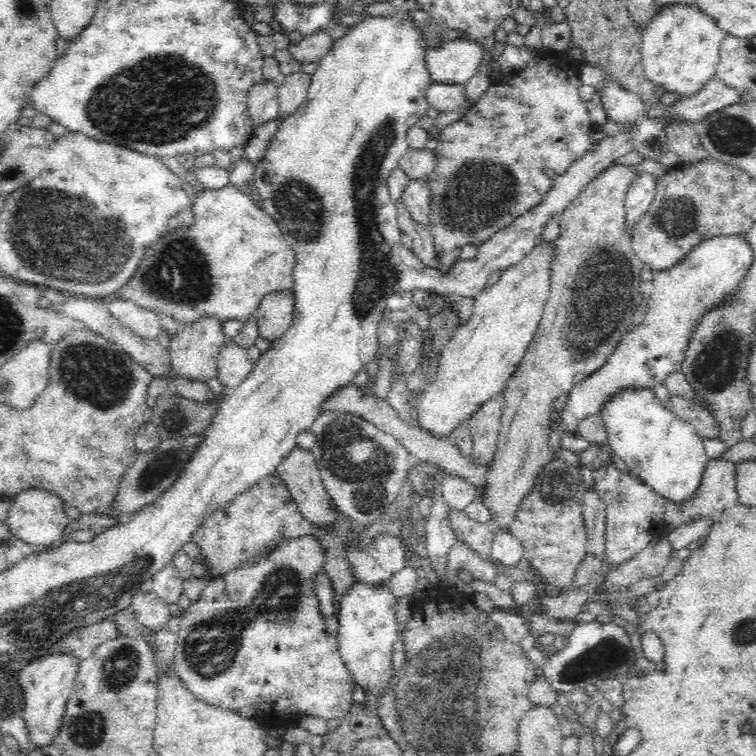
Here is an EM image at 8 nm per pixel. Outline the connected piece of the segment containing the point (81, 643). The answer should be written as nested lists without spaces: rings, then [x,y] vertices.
[[[112,620],[82,627],[68,633],[61,641],[49,647],[50,655],[68,654],[78,662],[92,657],[93,650],[108,639],[118,637],[118,629]]]

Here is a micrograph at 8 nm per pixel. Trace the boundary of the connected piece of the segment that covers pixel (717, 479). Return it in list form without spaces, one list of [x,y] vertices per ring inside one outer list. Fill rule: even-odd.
[[[724,456],[716,459],[710,459],[710,463],[706,468],[703,478],[703,484],[700,485],[698,493],[692,497],[690,501],[680,503],[672,503],[667,501],[667,513],[665,514],[666,522],[669,524],[670,530],[680,526],[682,522],[686,522],[688,518],[696,516],[696,514],[719,514],[727,508],[734,507],[739,504],[739,492],[737,491],[737,474],[738,466],[735,460],[730,460]]]

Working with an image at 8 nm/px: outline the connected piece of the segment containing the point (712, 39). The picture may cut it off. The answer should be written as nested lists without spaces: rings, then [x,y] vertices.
[[[695,5],[666,8],[642,35],[641,61],[644,77],[656,87],[658,93],[670,92],[679,98],[697,95],[717,76],[721,44],[726,37],[727,34]]]

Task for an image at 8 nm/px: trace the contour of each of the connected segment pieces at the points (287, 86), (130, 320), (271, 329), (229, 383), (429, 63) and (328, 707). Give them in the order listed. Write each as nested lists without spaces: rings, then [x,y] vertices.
[[[303,70],[285,76],[285,81],[279,86],[279,103],[282,110],[280,118],[292,114],[308,96],[312,84],[312,75]]]
[[[121,297],[109,298],[106,307],[113,318],[130,328],[138,336],[154,338],[158,336],[162,328],[154,311],[138,306],[133,300]]]
[[[292,291],[270,293],[263,298],[254,313],[260,338],[273,343],[287,333],[295,316],[294,298]]]
[[[228,340],[218,358],[216,377],[225,391],[232,392],[247,379],[254,367],[255,363],[249,357],[247,349]]]
[[[446,40],[432,48],[425,47],[424,69],[434,85],[464,85],[480,64],[480,47],[472,41]]]
[[[311,534],[289,540],[260,556],[250,564],[233,570],[224,576],[213,577],[206,588],[202,590],[199,598],[184,610],[180,618],[177,630],[177,642],[175,646],[175,666],[173,673],[177,681],[181,683],[197,699],[209,706],[226,709],[234,713],[242,708],[254,708],[255,717],[262,720],[262,724],[270,728],[279,728],[283,731],[289,728],[298,728],[301,719],[306,716],[315,716],[325,721],[344,719],[354,706],[352,700],[356,683],[347,670],[344,659],[342,659],[337,637],[338,629],[332,618],[321,611],[321,602],[316,594],[314,577],[324,564],[322,547]]]

